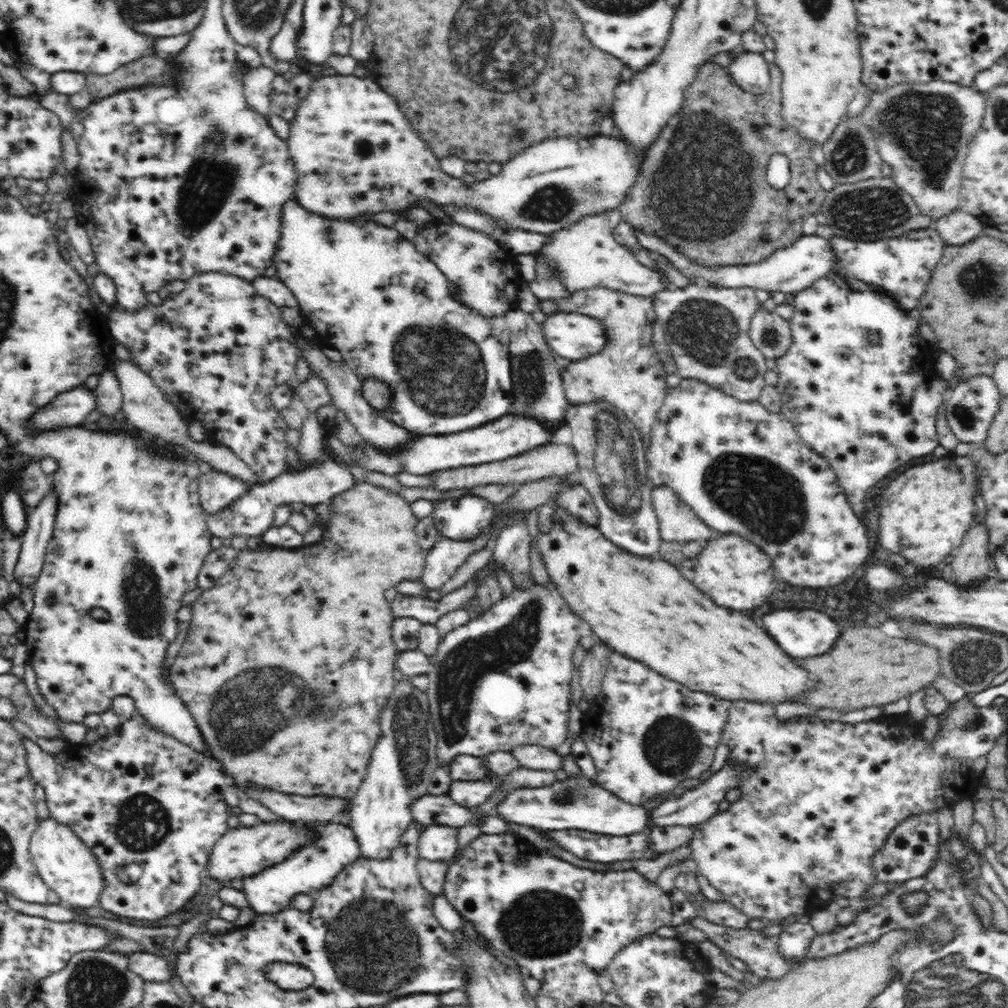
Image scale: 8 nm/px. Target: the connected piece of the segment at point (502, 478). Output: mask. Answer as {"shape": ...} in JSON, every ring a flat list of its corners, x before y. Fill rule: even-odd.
{"shape":[[553,441,548,442,544,446,532,448,532,450,527,450,522,454,507,458,506,460,434,471,432,473,432,476,434,476,432,486,436,490,440,490,440,492,454,490,455,488,474,488,475,486,484,486,486,484,514,483,519,486,525,482,551,476,577,476,578,470,577,456,573,447]]}

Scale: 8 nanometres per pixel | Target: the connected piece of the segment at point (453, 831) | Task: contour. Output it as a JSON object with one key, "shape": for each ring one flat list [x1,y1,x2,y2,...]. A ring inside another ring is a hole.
{"shape":[[448,825,424,827,418,841,418,852,424,860,451,860,457,850,457,828]]}

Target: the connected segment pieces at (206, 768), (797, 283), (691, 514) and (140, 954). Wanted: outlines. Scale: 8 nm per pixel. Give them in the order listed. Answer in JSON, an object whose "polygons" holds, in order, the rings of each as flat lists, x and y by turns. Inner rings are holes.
{"polygons":[[[135,710,131,714,130,719,122,719,119,726,119,731,110,733,106,738,94,741,90,746,83,744,80,746,79,756,76,760,67,754,52,755,40,749,36,742,32,742,23,738,25,748,27,749,28,767,35,783,42,784,45,791,45,802,47,803,50,817,56,819,60,824,65,824,72,829,72,832,79,836,84,844,92,851,92,854,97,858,100,868,103,873,104,890,100,894,97,905,104,910,110,912,110,916,114,918,128,918,128,920,144,920,144,925,148,925,150,920,160,920,182,909,183,906,198,892,201,883,201,876,205,872,205,864,208,862,208,857,212,852,212,847,216,841,229,831,228,824,228,809,229,806,224,799,224,790,234,784,230,776,225,772,221,772,219,762,211,756,203,756,200,752,193,750,184,741,177,740,168,733,152,727,146,723,146,719]],[[635,230,635,236,644,250,656,251,667,257,676,269,688,279,695,281,704,279,713,283,716,288,752,288,767,292,780,291,785,294,798,294,804,288,810,288,818,279,825,278,829,273,837,270,839,259,828,239,814,235,801,235,791,245,775,250,772,255,754,264,729,265,727,268,704,267,688,260,682,253,678,252,672,245,654,233]],[[668,485,650,489,650,495,663,541,708,542,717,534]],[[142,950,128,954,130,961,130,971,138,974,148,982,166,982,172,978,172,969,166,961,166,957,161,957,148,951]]]}

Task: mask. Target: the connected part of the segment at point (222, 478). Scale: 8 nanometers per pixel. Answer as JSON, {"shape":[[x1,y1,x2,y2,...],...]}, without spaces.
{"shape":[[204,470,199,478,198,489,201,507,208,514,220,512,220,509,229,507,239,499,250,486,228,473]]}

